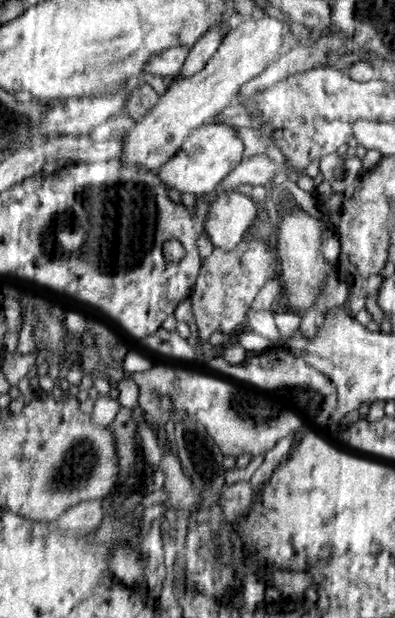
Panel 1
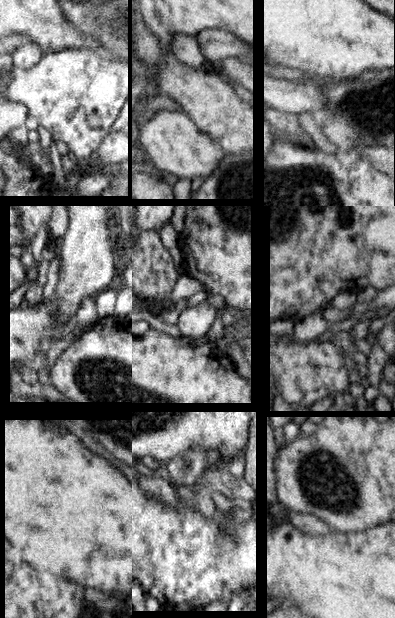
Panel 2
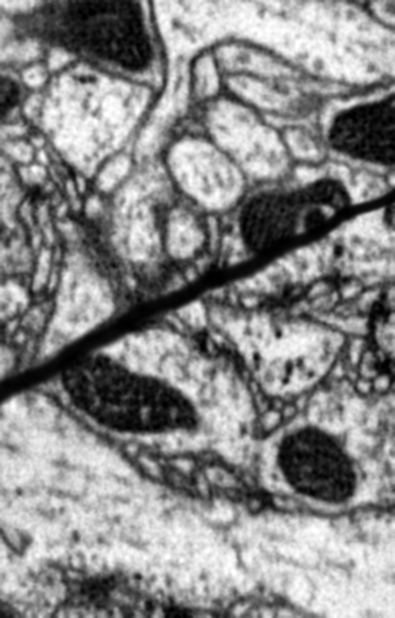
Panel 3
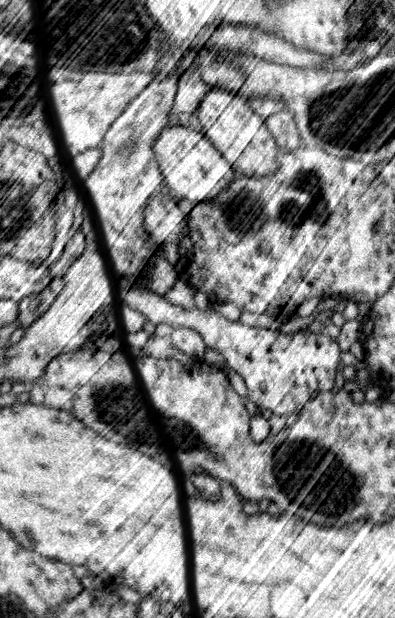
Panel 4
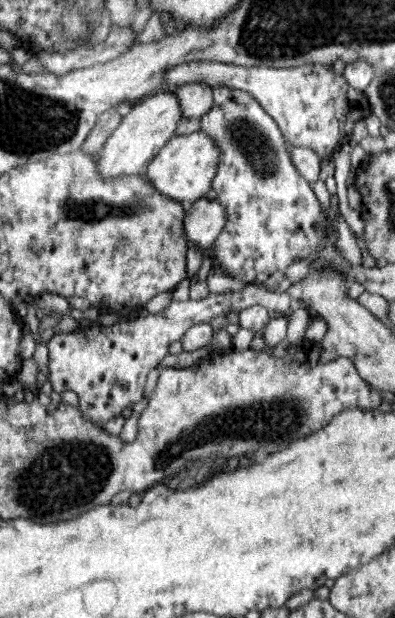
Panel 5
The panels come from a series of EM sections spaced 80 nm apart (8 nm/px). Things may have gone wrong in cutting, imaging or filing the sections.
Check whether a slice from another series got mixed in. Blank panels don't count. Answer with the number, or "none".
none

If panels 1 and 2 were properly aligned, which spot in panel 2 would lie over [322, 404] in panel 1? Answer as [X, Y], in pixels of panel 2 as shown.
[73, 376]

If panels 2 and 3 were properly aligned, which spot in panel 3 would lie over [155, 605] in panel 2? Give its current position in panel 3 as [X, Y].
[158, 605]

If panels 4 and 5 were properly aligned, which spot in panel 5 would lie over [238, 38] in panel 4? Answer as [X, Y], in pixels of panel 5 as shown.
[149, 39]

